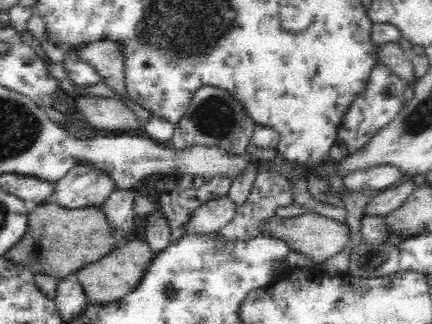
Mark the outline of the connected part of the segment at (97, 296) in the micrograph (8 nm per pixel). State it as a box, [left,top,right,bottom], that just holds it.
[73,239,154,304]

